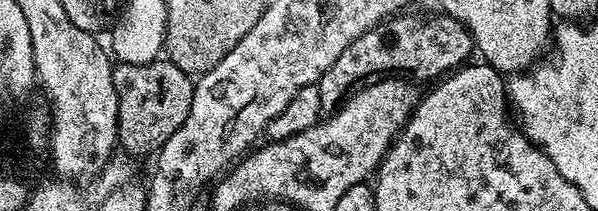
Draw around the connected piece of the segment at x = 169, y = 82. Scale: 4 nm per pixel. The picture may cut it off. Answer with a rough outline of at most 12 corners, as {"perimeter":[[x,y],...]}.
{"perimeter":[[169,60],[114,64],[119,149],[157,153],[192,106]]}

